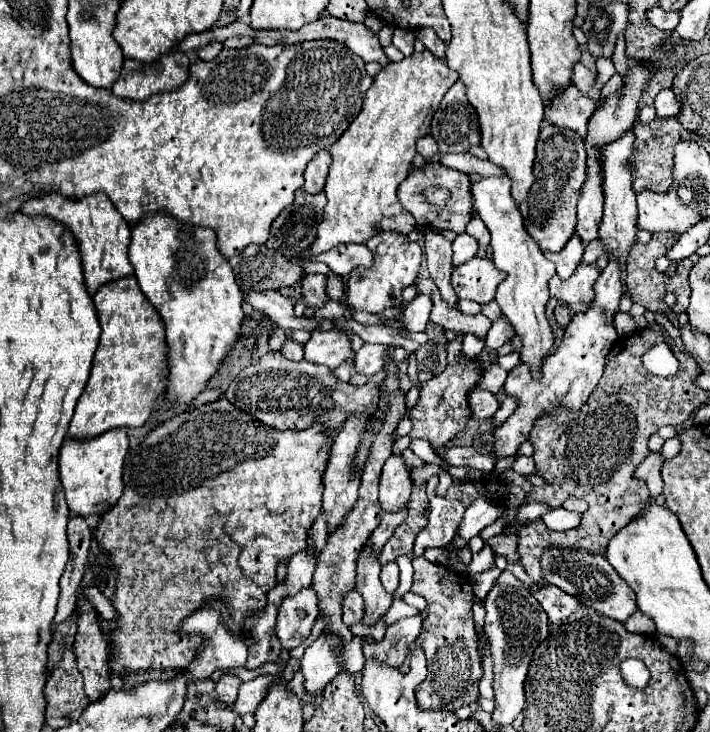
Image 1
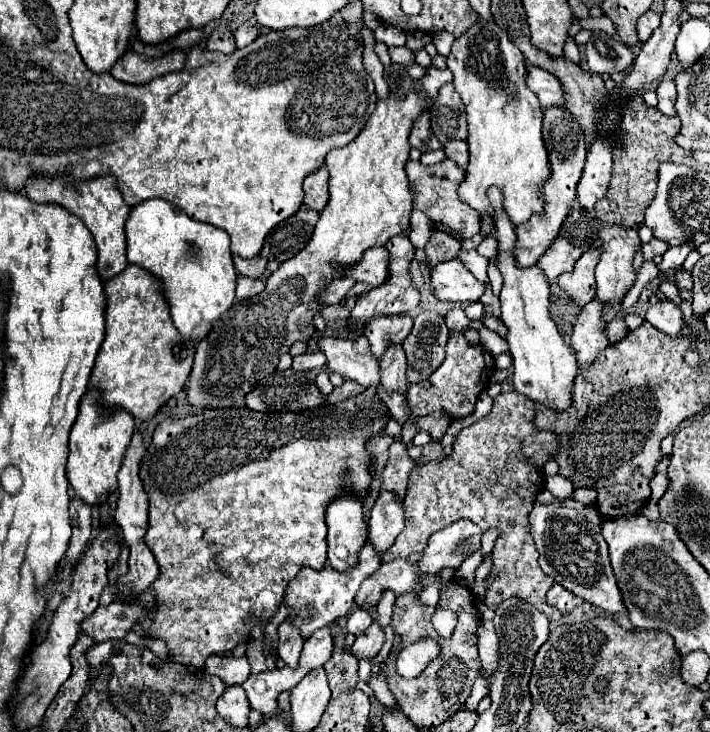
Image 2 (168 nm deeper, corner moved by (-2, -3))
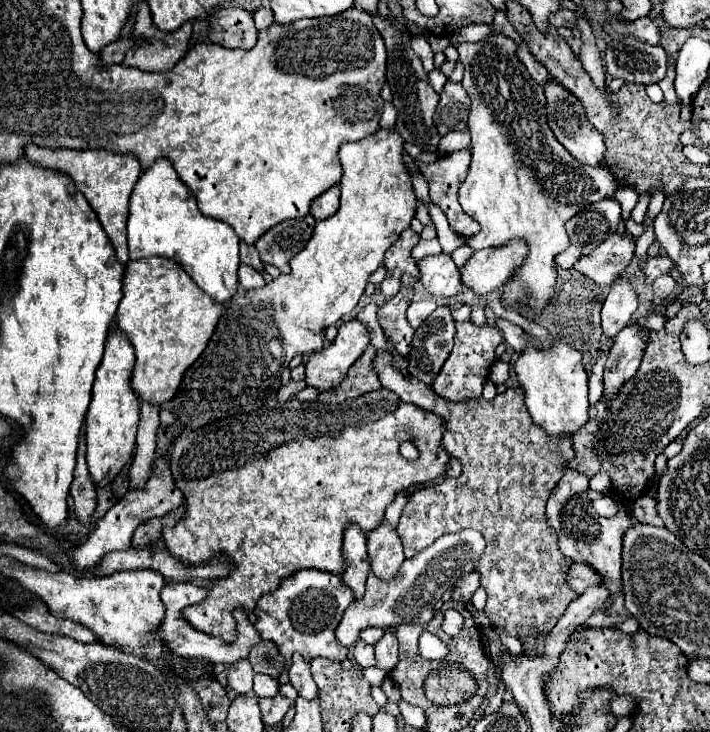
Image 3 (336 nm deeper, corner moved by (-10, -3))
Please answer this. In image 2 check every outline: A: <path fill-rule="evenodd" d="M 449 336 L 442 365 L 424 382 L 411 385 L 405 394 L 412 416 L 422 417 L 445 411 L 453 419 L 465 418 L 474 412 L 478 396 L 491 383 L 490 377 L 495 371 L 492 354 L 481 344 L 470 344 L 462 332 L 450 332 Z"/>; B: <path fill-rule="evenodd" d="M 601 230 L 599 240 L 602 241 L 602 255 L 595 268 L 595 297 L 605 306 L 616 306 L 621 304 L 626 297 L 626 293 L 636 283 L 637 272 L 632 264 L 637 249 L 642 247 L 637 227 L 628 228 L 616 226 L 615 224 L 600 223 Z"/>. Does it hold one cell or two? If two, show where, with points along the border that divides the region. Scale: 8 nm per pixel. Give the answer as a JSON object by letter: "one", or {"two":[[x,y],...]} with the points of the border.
{"A":"one","B":"one"}

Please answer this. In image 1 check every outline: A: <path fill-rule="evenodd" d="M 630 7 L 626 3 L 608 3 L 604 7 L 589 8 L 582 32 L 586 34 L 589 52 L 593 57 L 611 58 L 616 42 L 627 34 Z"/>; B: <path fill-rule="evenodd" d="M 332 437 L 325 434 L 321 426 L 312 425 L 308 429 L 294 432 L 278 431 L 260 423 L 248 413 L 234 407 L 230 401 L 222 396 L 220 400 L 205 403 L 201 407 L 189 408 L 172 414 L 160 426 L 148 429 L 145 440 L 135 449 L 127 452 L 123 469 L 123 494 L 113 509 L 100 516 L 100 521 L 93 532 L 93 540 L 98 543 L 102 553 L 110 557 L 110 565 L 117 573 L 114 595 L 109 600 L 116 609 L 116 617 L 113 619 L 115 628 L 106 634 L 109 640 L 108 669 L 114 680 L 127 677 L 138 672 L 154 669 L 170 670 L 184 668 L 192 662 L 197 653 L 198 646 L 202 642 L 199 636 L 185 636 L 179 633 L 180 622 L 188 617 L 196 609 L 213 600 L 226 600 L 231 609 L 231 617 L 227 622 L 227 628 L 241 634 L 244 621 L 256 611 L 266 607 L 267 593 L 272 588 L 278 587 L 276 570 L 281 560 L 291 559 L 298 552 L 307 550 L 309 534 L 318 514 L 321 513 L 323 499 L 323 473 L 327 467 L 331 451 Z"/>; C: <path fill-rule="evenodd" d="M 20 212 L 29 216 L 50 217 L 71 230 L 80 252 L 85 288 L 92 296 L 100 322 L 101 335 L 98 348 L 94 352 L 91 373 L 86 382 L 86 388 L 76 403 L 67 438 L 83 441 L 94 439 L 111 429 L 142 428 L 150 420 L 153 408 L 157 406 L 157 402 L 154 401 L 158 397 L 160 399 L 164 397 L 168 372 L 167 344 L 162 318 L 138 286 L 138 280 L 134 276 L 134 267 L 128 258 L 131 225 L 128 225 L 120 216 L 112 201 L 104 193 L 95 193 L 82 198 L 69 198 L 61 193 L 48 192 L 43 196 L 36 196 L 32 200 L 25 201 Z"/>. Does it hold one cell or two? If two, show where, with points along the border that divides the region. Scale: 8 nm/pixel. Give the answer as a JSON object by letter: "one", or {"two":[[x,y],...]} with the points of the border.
{"A":"one","B":"one","C":{"two":[[133,276],[122,276],[107,282],[92,296]]}}

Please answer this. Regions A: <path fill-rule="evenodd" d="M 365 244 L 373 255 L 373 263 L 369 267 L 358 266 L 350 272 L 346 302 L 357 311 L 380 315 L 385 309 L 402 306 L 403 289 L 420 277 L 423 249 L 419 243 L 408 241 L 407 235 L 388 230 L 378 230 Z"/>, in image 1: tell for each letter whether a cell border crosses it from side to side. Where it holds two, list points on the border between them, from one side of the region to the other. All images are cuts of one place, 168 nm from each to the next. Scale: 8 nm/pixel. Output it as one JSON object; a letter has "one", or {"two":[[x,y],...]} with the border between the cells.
{"A":"one"}

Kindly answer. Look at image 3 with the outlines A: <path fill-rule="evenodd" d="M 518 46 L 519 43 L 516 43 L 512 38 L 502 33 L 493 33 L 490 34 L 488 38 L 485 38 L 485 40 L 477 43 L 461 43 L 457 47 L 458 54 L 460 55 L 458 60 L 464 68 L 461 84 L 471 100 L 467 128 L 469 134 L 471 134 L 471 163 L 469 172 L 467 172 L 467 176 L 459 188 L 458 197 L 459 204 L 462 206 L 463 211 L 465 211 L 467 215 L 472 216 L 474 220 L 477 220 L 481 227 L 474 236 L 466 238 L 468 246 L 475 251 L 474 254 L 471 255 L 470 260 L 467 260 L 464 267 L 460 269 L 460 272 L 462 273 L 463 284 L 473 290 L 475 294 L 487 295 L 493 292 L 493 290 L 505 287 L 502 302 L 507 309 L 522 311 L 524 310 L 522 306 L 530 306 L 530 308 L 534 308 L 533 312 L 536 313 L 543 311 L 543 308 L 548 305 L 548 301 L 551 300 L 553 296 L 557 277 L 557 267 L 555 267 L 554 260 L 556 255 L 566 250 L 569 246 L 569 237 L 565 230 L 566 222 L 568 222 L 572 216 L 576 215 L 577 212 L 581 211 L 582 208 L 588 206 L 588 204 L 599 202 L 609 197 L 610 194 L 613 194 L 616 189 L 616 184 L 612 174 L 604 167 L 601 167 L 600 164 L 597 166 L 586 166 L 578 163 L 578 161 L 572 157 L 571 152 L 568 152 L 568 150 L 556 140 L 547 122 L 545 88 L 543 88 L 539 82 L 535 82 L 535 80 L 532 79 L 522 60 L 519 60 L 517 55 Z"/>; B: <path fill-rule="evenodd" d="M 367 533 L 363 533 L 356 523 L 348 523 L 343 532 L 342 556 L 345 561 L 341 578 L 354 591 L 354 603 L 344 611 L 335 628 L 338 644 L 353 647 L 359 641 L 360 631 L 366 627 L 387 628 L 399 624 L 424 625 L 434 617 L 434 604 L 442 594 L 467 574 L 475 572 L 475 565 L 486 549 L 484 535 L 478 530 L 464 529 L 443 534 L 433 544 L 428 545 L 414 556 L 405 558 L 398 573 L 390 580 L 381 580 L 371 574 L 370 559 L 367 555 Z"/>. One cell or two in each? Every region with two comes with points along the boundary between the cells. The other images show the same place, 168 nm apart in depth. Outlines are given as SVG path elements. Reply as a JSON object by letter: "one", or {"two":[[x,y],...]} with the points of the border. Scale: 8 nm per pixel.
{"A":{"two":[[475,251],[500,245],[511,238],[525,241],[526,256],[505,287]]},"B":{"two":[[370,573],[365,581],[364,593],[360,598],[355,599]]}}

